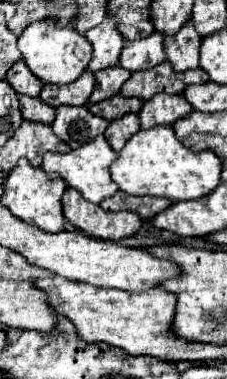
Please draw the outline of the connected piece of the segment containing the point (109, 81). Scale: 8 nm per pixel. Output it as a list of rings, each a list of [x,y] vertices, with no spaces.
[[[112,66],[112,68],[106,68],[104,72],[96,72],[96,86],[94,86],[94,92],[90,96],[90,102],[100,102],[100,100],[106,100],[110,96],[116,96],[120,92],[120,86],[130,78],[132,72],[120,68],[120,66]]]

